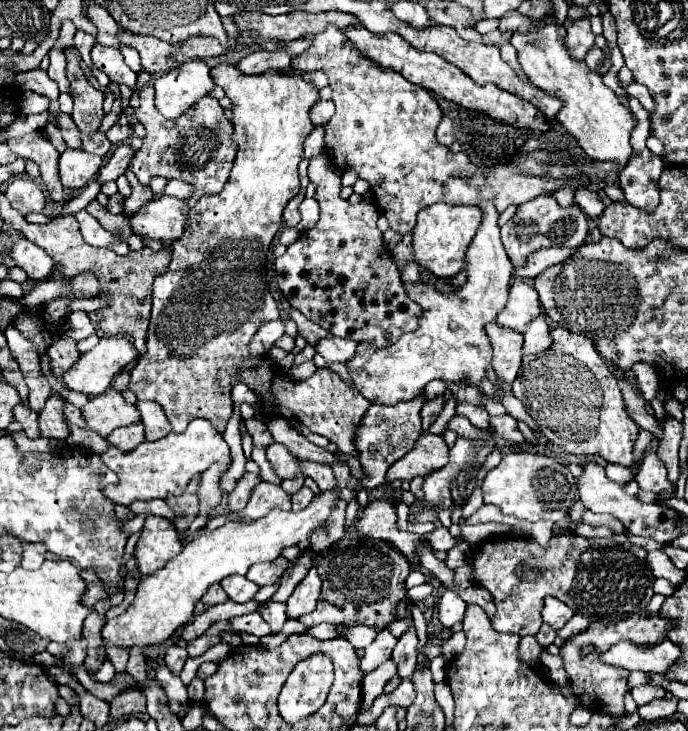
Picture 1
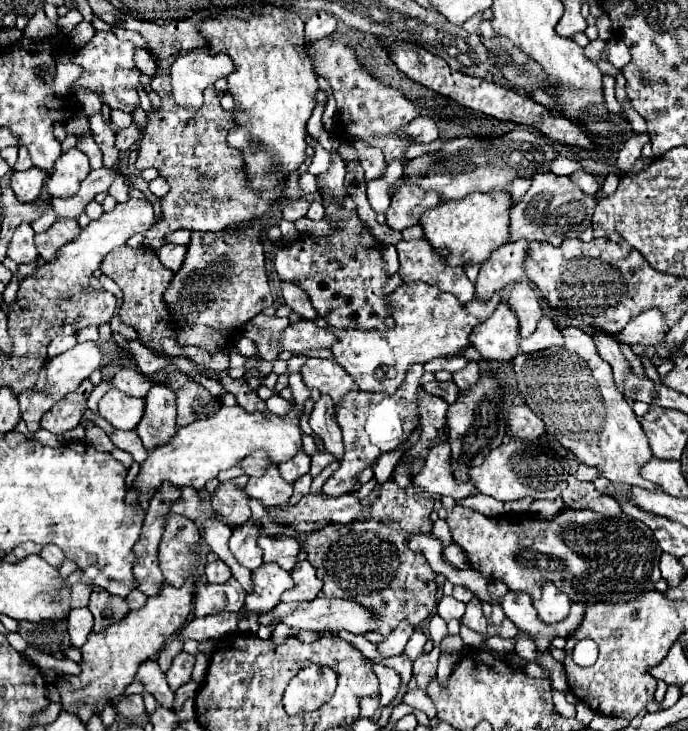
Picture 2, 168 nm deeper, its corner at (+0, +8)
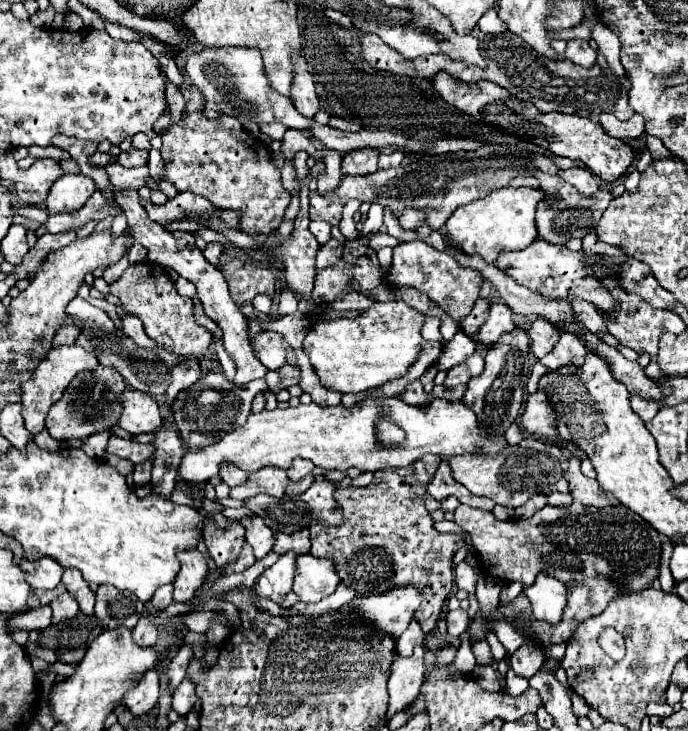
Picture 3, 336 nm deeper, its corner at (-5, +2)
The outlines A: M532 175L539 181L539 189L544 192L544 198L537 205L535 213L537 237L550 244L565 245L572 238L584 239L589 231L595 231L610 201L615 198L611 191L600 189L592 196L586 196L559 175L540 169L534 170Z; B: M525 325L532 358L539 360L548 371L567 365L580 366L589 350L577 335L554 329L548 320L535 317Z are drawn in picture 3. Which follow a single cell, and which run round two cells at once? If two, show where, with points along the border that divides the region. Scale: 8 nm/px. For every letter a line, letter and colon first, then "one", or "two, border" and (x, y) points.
A: one
B: two, border (559, 331), (552, 349), (538, 359)

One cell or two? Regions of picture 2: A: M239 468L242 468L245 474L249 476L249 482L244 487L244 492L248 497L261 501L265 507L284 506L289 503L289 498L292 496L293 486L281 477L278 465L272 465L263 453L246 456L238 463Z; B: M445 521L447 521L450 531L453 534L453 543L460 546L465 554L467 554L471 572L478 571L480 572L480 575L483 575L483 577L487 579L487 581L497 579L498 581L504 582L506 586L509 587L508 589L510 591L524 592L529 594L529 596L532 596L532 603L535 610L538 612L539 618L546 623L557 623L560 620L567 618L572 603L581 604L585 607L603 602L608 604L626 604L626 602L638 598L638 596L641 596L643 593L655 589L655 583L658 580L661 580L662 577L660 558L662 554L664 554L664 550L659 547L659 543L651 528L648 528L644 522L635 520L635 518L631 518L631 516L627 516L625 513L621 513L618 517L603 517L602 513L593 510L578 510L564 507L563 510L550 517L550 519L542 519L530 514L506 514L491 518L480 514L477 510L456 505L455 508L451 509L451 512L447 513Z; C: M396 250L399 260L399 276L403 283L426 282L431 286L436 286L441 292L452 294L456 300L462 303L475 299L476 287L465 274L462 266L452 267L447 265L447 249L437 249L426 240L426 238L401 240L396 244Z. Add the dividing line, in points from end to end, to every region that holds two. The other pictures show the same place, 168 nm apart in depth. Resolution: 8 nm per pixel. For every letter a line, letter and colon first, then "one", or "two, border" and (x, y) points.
A: two, border (271, 465), (262, 475), (249, 477)
B: two, border (532, 599), (539, 597), (540, 587), (545, 582), (550, 581), (572, 602)
C: one

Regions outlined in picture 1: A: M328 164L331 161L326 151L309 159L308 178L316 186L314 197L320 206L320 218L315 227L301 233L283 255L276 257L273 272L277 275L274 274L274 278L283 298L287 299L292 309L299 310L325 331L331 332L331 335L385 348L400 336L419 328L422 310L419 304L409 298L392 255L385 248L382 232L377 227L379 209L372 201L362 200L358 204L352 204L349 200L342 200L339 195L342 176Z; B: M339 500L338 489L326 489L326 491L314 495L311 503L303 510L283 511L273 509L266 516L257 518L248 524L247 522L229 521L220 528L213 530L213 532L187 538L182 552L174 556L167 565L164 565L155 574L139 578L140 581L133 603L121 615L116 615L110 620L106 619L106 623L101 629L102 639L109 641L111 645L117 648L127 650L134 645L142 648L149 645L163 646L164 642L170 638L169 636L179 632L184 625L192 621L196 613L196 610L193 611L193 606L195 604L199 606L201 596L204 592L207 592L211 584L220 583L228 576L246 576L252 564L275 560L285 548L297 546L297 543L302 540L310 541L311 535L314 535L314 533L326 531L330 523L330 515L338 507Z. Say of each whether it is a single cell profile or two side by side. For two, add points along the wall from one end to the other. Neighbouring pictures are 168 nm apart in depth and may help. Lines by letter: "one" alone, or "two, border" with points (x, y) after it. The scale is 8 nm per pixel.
A: one
B: one

